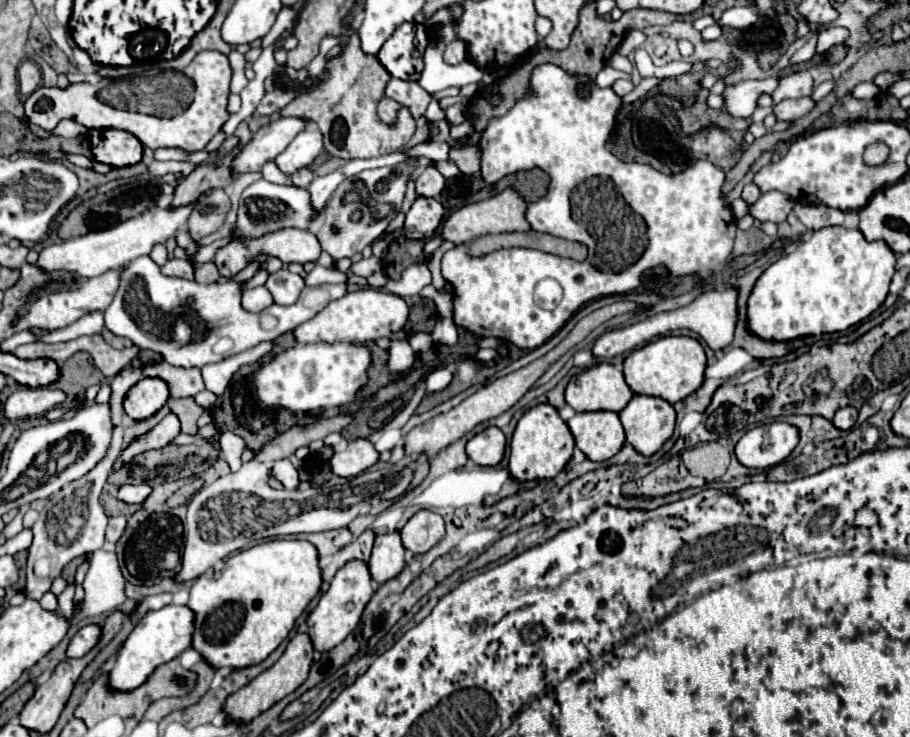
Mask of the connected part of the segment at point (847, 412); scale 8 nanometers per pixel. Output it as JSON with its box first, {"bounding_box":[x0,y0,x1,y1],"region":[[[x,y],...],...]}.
{"bounding_box":[832,407,858,431],"region":[[[842,407],[842,409],[836,411],[832,423],[834,423],[838,429],[848,431],[848,429],[854,427],[856,419],[858,419],[858,409],[856,409],[856,407]]]}

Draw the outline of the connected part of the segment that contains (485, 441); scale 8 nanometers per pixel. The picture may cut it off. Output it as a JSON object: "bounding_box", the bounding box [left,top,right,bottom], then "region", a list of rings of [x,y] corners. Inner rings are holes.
{"bounding_box":[466,427,506,465],"region":[[[488,427],[466,443],[466,453],[476,465],[498,465],[504,457],[504,449],[506,437],[498,427]]]}

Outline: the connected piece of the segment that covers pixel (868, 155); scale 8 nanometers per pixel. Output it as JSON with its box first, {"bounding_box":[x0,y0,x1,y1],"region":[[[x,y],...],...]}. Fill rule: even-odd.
{"bounding_box":[864,143,888,165],"region":[[[874,143],[874,145],[868,145],[868,147],[866,147],[864,163],[868,163],[868,165],[880,165],[880,163],[886,161],[886,157],[888,157],[888,149],[886,149],[886,145],[882,145],[882,143]]]}

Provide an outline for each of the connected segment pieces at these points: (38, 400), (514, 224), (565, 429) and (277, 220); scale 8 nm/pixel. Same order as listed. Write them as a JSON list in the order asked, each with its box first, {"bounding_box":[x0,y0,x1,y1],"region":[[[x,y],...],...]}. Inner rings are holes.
[{"bounding_box":[4,387,66,421],"region":[[[36,387],[36,389],[20,389],[12,393],[6,403],[4,403],[4,417],[8,421],[18,421],[18,419],[30,419],[30,417],[42,417],[50,409],[54,409],[66,399],[66,394],[62,390],[46,389],[46,387]]]},{"bounding_box":[440,189,530,243],"region":[[[506,189],[506,191],[486,199],[486,201],[468,204],[453,211],[450,217],[444,221],[440,237],[444,241],[450,241],[450,243],[468,243],[468,241],[474,241],[474,239],[478,239],[482,235],[488,235],[488,233],[528,231],[530,225],[524,219],[524,211],[526,211],[524,199],[514,189]]]},{"bounding_box":[510,403,574,481],"region":[[[540,403],[532,409],[528,409],[512,435],[510,441],[510,475],[518,481],[532,481],[532,479],[552,479],[556,477],[564,465],[570,461],[574,451],[574,437],[570,427],[566,425],[566,421],[560,417],[558,409],[548,405],[548,403]]]},{"bounding_box":[236,179,312,237],"region":[[[260,179],[260,181],[248,185],[244,189],[242,197],[240,197],[236,235],[240,235],[240,237],[260,237],[264,233],[278,231],[278,229],[284,229],[284,227],[306,229],[310,225],[310,217],[312,217],[310,195],[304,189],[274,185],[266,179]]]}]

